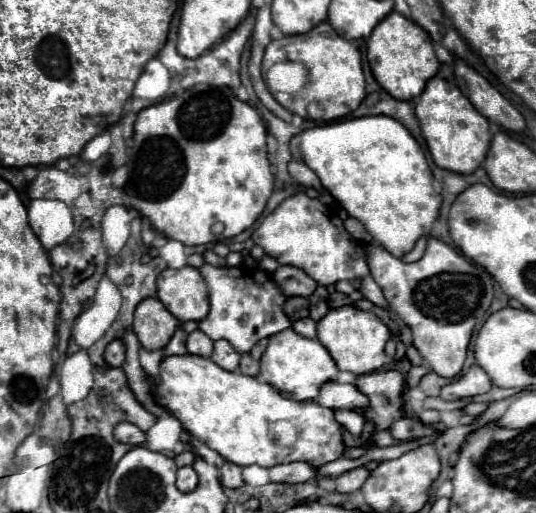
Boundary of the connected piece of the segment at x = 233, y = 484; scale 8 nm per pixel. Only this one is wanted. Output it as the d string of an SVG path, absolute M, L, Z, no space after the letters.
M224 462L224 466L220 468L220 480L224 488L242 488L244 486L242 468L232 462Z

